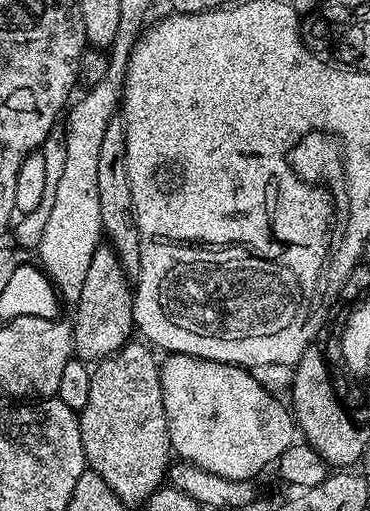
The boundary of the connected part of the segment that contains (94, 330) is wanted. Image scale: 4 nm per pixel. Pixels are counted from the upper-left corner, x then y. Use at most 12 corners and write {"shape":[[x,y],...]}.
{"shape":[[98,244],[75,303],[73,352],[96,363],[134,336],[134,286]]}

